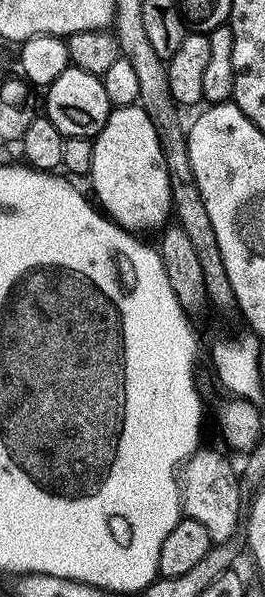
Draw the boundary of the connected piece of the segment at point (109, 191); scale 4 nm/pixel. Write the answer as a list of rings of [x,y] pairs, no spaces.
[[[139,104],[113,108],[104,130],[96,134],[92,146],[94,159],[90,182],[99,208],[129,231],[159,230],[167,226],[174,213],[172,192],[164,166],[164,152],[154,123],[150,123],[150,115],[146,115]]]

